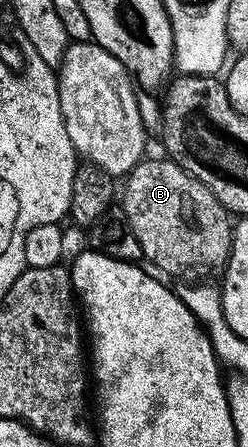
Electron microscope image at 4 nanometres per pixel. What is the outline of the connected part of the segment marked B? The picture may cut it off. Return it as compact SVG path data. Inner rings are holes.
M144 159L126 174L121 216L127 228L133 231L144 258L151 260L160 274L198 265L222 270L231 252L232 218L205 183L186 173L178 161L162 160Z

